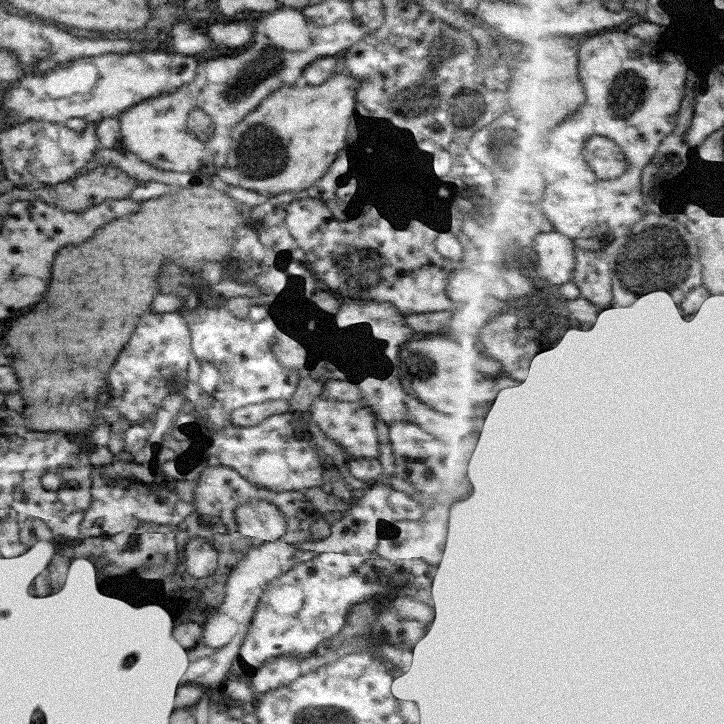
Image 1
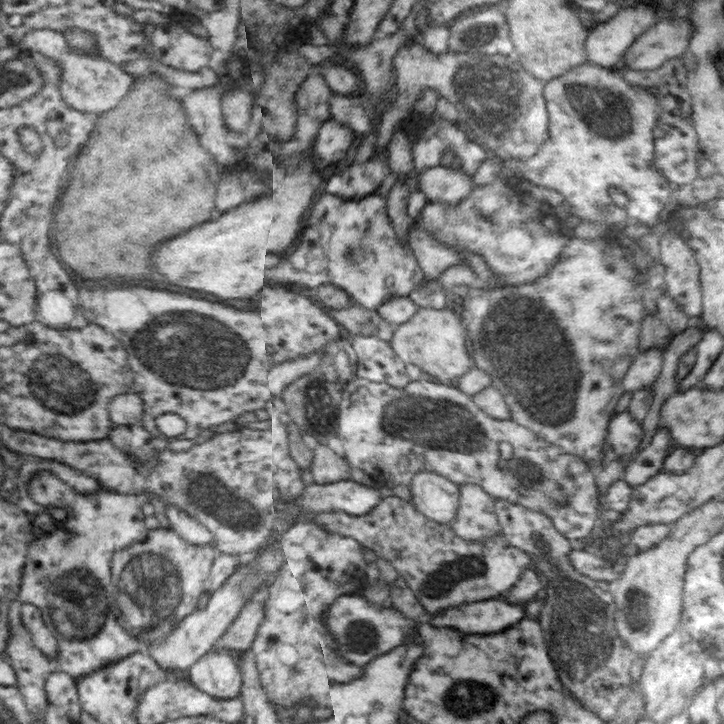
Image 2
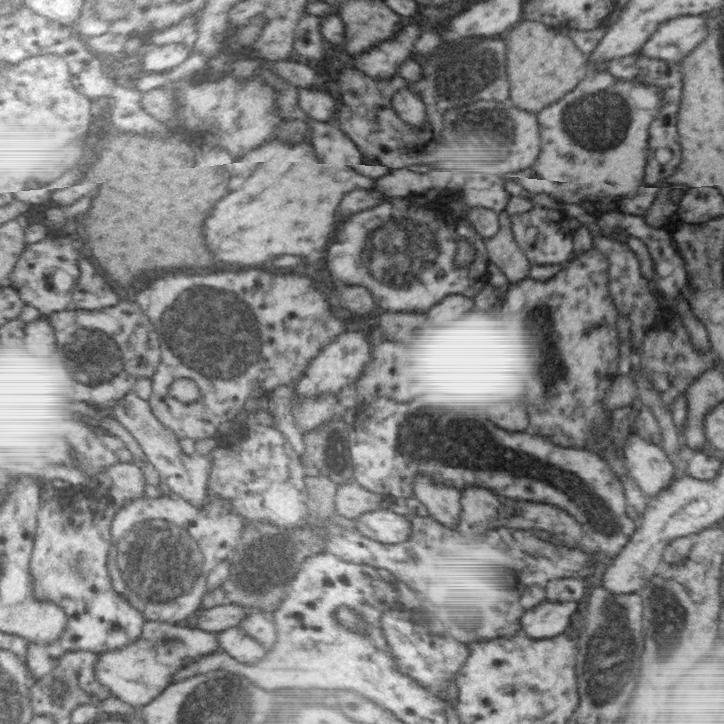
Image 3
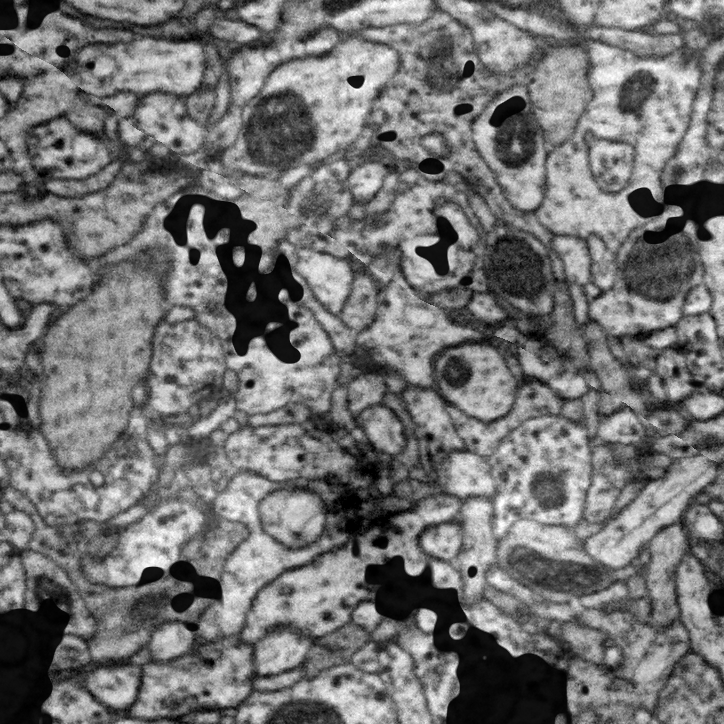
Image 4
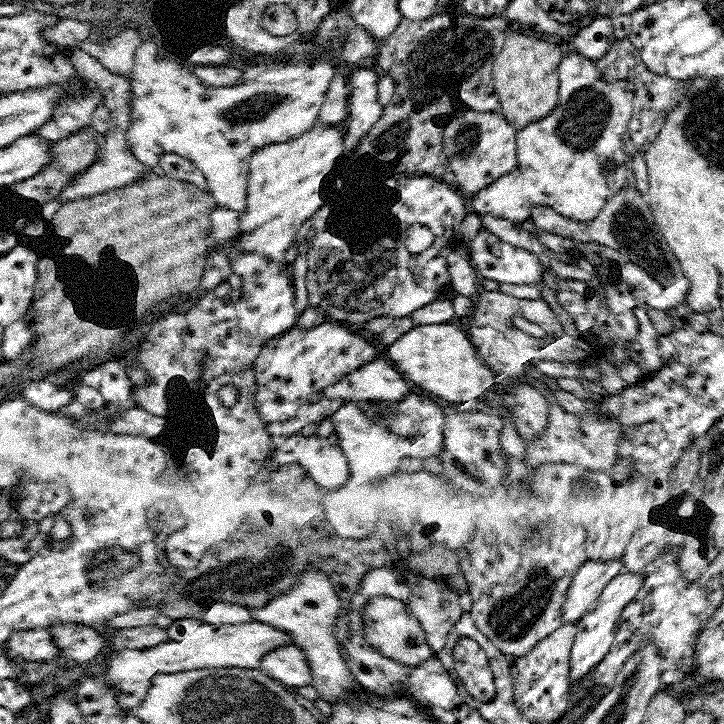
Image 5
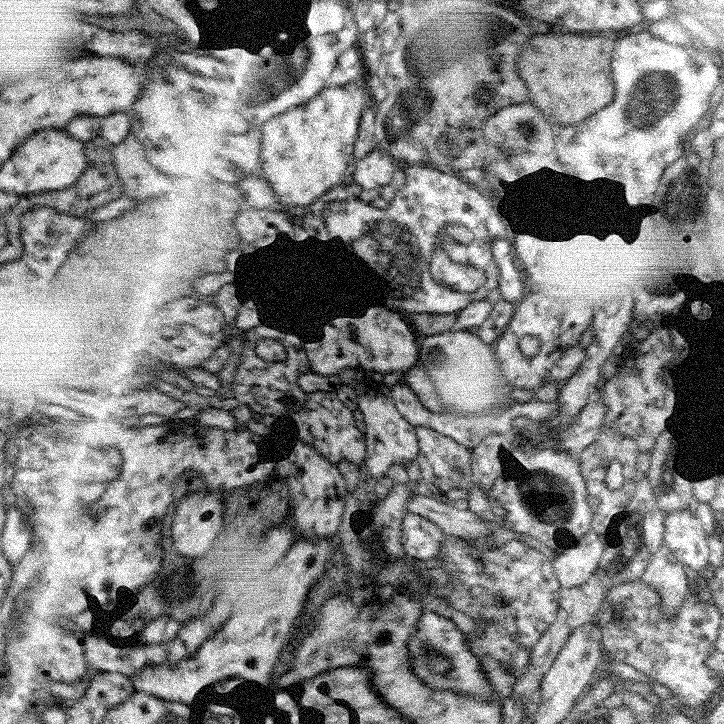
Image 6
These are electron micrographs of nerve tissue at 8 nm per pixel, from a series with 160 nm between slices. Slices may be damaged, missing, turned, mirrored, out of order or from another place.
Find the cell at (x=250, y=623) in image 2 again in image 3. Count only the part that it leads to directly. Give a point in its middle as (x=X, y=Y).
(x=217, y=619)

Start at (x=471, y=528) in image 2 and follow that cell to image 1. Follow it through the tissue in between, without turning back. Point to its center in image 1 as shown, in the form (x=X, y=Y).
(x=424, y=462)

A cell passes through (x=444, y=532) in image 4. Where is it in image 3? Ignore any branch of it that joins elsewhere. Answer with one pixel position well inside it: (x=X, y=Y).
(x=389, y=527)

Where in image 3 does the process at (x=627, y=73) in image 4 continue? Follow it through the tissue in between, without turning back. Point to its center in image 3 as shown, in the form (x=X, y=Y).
(x=592, y=155)

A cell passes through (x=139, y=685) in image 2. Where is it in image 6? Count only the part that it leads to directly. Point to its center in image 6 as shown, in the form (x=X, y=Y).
(x=260, y=624)

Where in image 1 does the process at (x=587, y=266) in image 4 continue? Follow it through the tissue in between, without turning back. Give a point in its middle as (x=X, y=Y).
(x=557, y=252)

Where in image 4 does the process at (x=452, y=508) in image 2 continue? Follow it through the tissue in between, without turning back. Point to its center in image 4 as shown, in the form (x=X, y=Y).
(x=384, y=430)

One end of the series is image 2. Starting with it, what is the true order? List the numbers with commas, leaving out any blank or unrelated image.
2, 3, 5, 6, 1, 4

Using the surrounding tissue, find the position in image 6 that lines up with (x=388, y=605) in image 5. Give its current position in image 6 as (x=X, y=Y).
(x=332, y=616)

